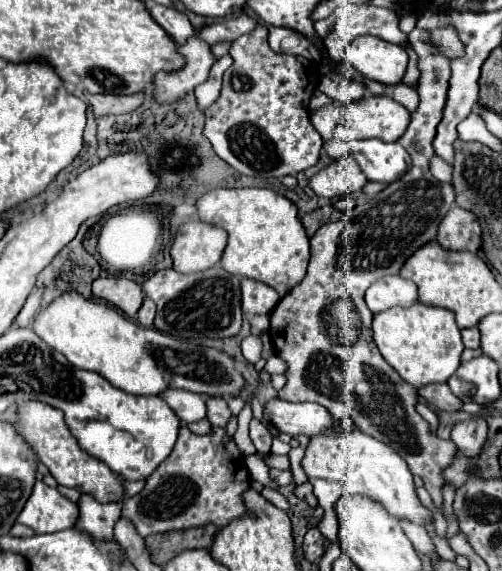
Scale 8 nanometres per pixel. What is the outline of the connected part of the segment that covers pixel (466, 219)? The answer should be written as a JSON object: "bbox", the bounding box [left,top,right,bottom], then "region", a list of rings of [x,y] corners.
{"bbox":[436,206,480,250],"region":[[[452,206],[438,226],[436,240],[448,250],[480,250],[480,226],[474,214]]]}

